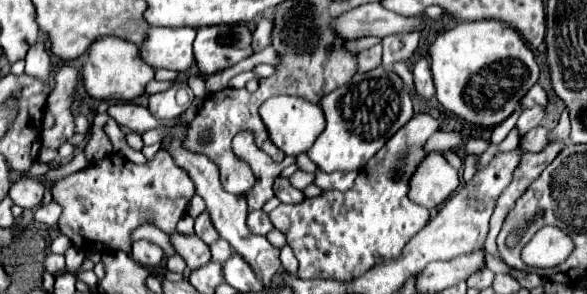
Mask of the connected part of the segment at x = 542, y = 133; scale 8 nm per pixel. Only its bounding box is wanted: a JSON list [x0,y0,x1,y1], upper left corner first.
[521,126,549,152]

